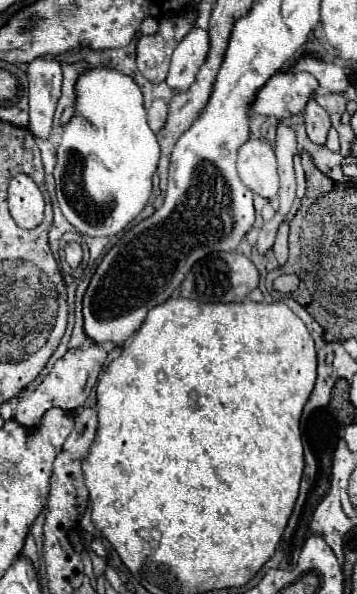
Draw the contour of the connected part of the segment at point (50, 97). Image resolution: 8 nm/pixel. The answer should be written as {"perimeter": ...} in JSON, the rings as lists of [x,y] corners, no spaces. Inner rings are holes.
{"perimeter":[[[36,58],[28,64],[28,100],[30,100],[30,124],[34,136],[46,138],[52,132],[52,118],[60,100],[62,66],[54,58]]]}

